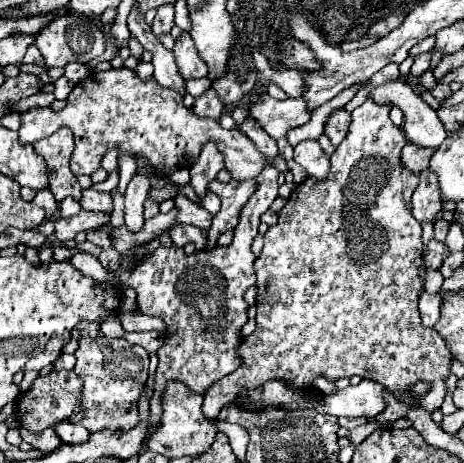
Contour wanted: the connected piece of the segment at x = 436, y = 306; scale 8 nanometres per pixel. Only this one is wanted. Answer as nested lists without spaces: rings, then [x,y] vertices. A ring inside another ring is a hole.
[[[424,293],[420,297],[420,319],[424,323],[424,327],[434,327],[440,319],[440,299],[436,295],[428,295]]]

